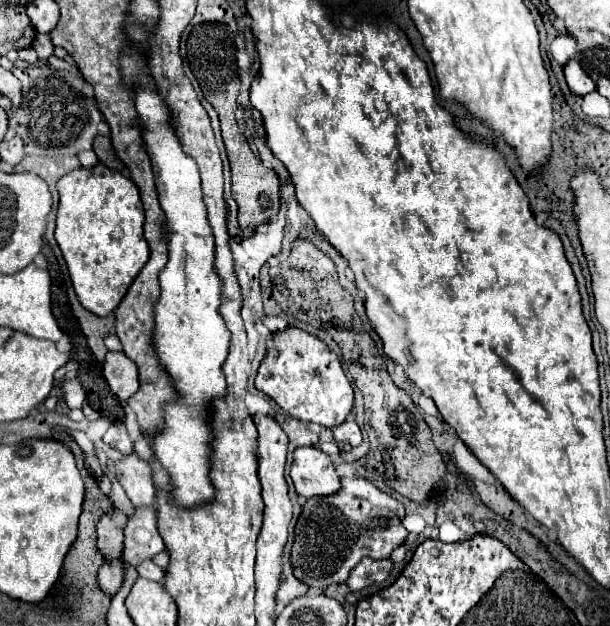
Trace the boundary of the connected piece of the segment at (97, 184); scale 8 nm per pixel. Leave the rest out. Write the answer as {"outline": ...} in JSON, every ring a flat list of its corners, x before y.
{"outline":[[105,164,75,168,57,182,59,210,55,240,63,252,75,292,81,304,97,316,111,314,135,276,149,260,143,236,143,206,139,188]]}

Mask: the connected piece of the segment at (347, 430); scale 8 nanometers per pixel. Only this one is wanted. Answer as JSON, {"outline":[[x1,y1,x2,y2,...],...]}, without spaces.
{"outline":[[351,414,343,424,333,428,333,436,335,436,335,442,339,442,339,444,351,444,351,446,361,444,361,430]]}

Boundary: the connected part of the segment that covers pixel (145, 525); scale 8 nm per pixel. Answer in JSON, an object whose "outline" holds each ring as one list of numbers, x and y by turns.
{"outline":[[155,506,137,508,125,526,123,542,123,562,137,566,145,558,153,558,157,552,165,550,165,544,157,532]]}

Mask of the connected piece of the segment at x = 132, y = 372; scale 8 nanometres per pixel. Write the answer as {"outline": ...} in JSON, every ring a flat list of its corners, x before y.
{"outline":[[107,352,103,374,119,400,127,400,139,388,137,366,123,352]]}

